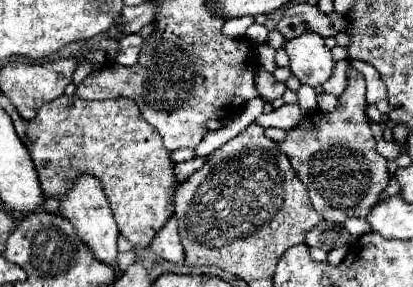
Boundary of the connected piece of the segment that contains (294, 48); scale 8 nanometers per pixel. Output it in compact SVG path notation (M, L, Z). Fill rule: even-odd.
M313 31L303 33L301 37L287 41L285 49L291 57L289 67L301 83L317 87L323 85L333 75L335 61L331 51L325 47L321 35Z

